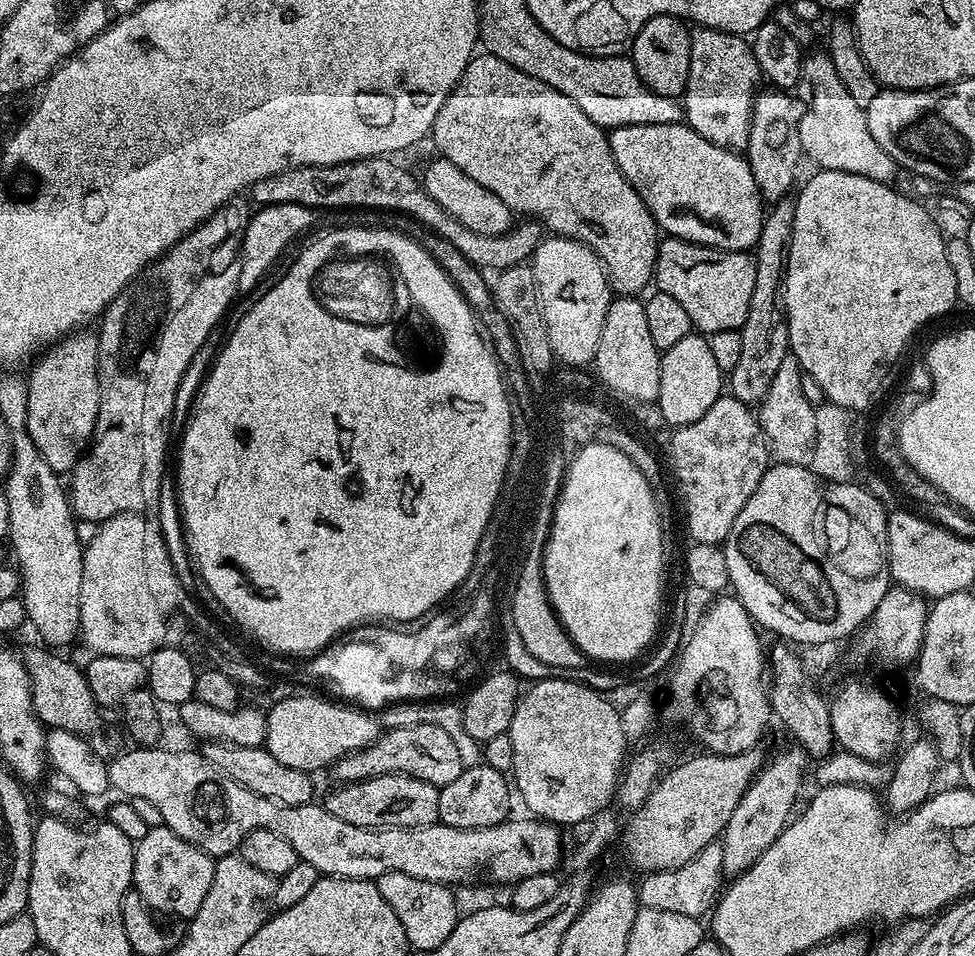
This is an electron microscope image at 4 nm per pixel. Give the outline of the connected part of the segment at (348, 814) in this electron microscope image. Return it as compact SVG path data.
M403 772L382 774L369 780L354 780L341 783L328 797L322 800L324 809L350 826L363 828L417 828L437 823L438 798L440 788L437 785L406 776Z

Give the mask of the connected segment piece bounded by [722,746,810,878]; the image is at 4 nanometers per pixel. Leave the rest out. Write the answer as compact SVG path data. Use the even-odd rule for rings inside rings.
M791 747L765 759L756 777L750 782L746 794L742 794L738 806L734 806L734 814L730 814L730 822L726 822L722 833L722 872L725 877L735 878L750 870L750 866L754 866L754 862L762 858L764 851L793 819L796 799L800 796L800 779L808 764L810 768L810 758L803 748Z

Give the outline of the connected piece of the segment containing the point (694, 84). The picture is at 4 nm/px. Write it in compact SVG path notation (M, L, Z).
M693 27L690 32L690 70L686 78L686 86L684 87L684 95L682 97L682 107L684 110L684 120L688 127L692 128L698 134L702 134L702 138L706 138L706 142L714 142L714 146L722 146L733 150L744 150L748 146L748 135L750 134L750 126L752 125L752 104L756 101L758 95L758 87L756 83L761 83L760 67L756 61L756 55L752 52L752 45L745 37L736 36L732 32L723 32L717 28Z

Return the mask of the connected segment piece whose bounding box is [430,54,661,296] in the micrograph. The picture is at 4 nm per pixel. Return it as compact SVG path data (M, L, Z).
M487 54L473 55L472 61L466 66L464 77L456 83L456 89L446 98L446 102L442 102L442 110L438 110L438 118L434 118L430 140L436 143L436 148L440 151L437 153L443 159L454 162L454 166L458 166L462 174L474 178L474 182L490 190L490 194L498 194L498 198L502 198L502 202L506 202L506 206L511 208L513 213L524 218L539 220L549 233L578 238L581 244L585 244L604 263L604 271L608 273L608 283L612 285L613 293L621 296L636 296L647 284L653 283L661 241L661 237L656 236L658 225L655 218L650 214L646 202L642 202L638 190L634 190L634 186L630 186L630 182L622 174L618 162L614 162L608 132L594 122L590 122L590 118L582 114L582 110L578 110L578 106L574 106L574 102L566 98L566 94L558 94L554 86L546 86L546 82L538 82L538 78L530 78L530 74L522 74L522 70L514 70L514 66L510 66L510 62L502 62L502 58L494 58Z

